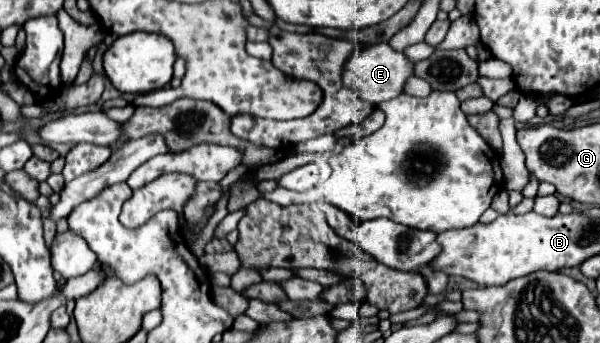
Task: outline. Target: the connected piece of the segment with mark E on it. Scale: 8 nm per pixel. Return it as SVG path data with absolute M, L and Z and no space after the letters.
M372 44L372 46L362 46L358 48L346 62L342 80L348 88L352 88L362 100L378 106L380 102L386 102L398 94L402 94L402 84L406 78L414 74L414 66L408 62L408 58L402 52L392 50L388 44Z

